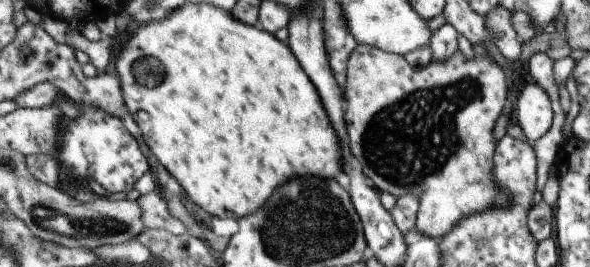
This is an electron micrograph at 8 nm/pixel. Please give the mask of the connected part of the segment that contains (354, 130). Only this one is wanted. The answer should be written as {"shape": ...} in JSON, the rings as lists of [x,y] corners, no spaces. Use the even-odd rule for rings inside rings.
{"shape":[[[357,44],[357,48],[354,50],[352,56],[350,56],[349,61],[349,71],[348,71],[348,81],[347,81],[347,88],[344,93],[346,99],[346,111],[345,111],[345,122],[347,123],[347,135],[349,136],[349,147],[351,148],[351,153],[354,155],[358,161],[360,161],[362,165],[362,171],[365,175],[373,181],[376,186],[376,189],[380,191],[380,193],[388,192],[394,194],[395,196],[405,196],[406,194],[416,194],[420,198],[421,208],[419,211],[419,216],[417,217],[417,225],[416,229],[418,233],[424,236],[433,237],[435,240],[440,241],[444,236],[448,235],[448,233],[452,232],[454,228],[457,227],[458,223],[465,219],[466,216],[472,216],[475,213],[486,212],[490,208],[497,208],[498,206],[504,206],[507,208],[513,204],[513,195],[506,194],[501,187],[497,185],[497,177],[496,174],[493,173],[494,169],[496,169],[496,153],[497,153],[497,145],[495,143],[496,139],[494,139],[494,127],[496,127],[496,121],[500,119],[500,115],[505,112],[506,103],[508,99],[508,81],[506,81],[506,71],[504,71],[504,67],[502,65],[498,65],[496,61],[492,60],[491,57],[488,56],[474,56],[472,59],[468,59],[467,55],[463,51],[456,50],[456,53],[453,53],[448,59],[444,61],[436,61],[434,60],[426,67],[415,68],[408,63],[408,60],[405,56],[401,56],[398,54],[391,54],[386,51],[382,51],[381,49],[375,48],[374,46],[364,45],[364,44]]]}

